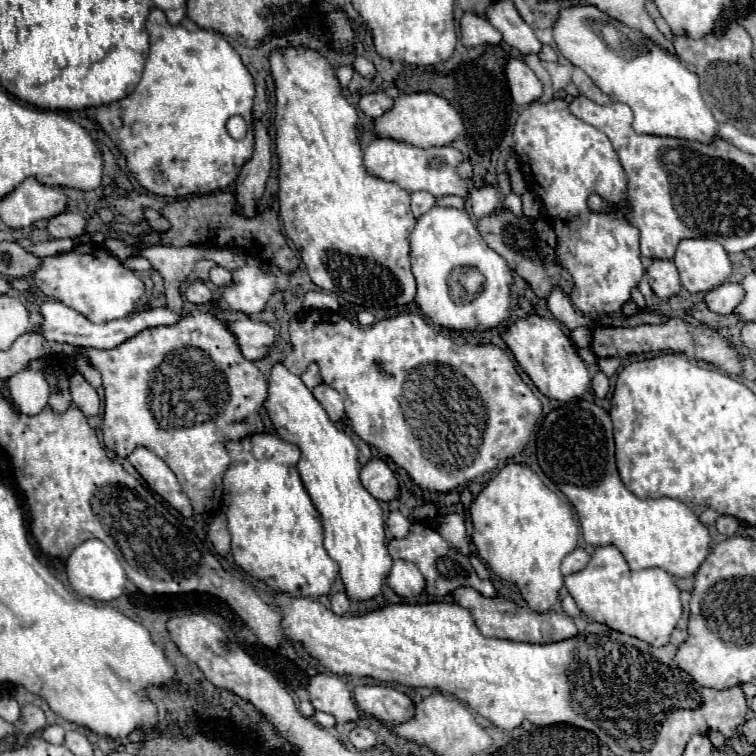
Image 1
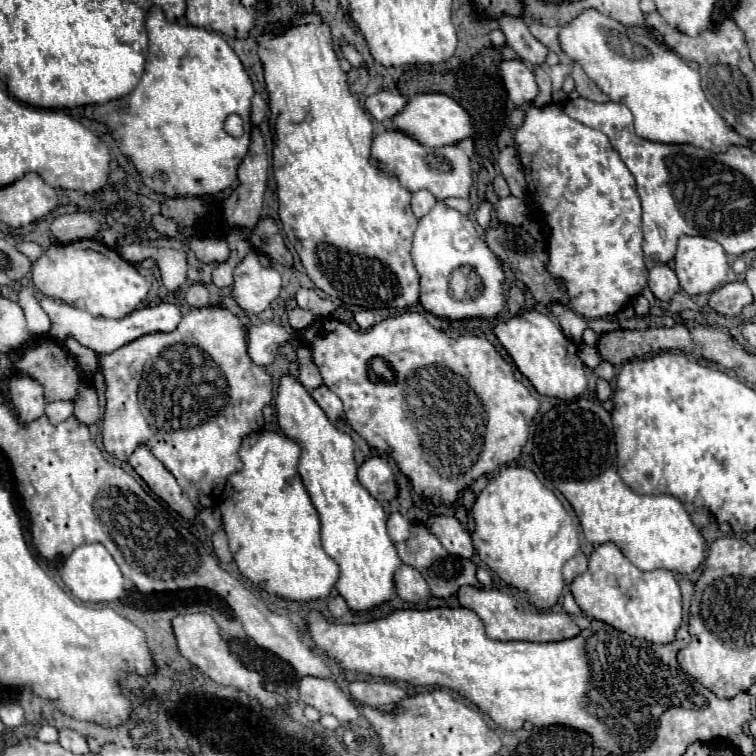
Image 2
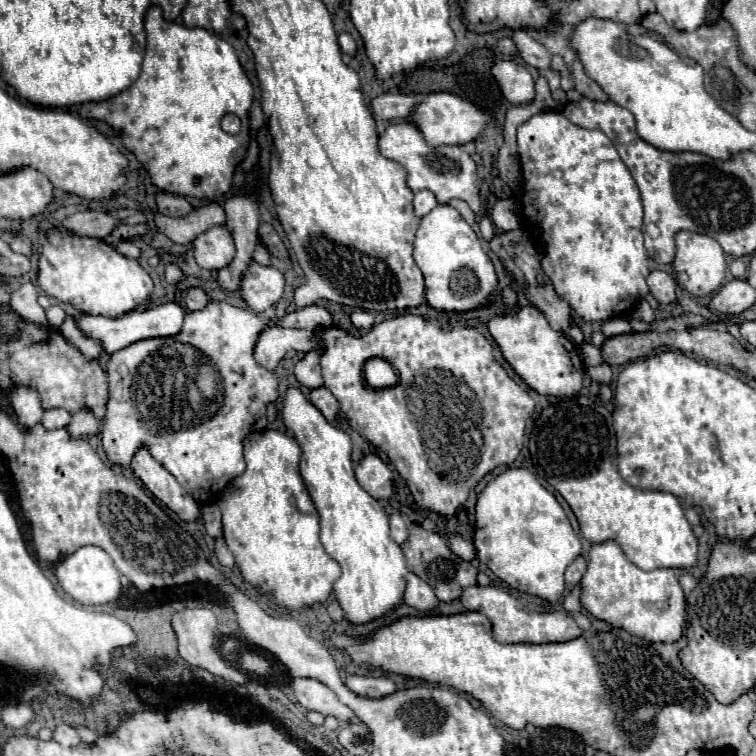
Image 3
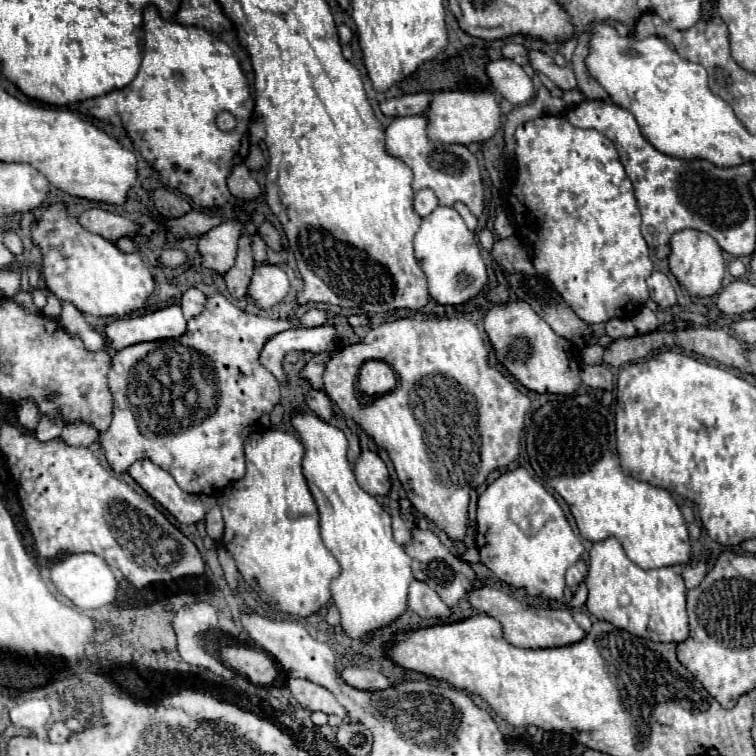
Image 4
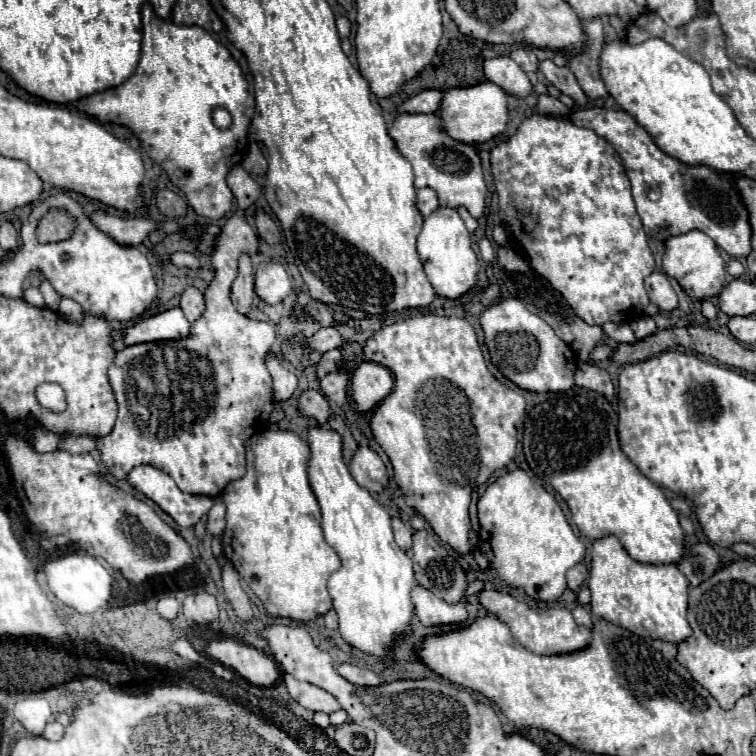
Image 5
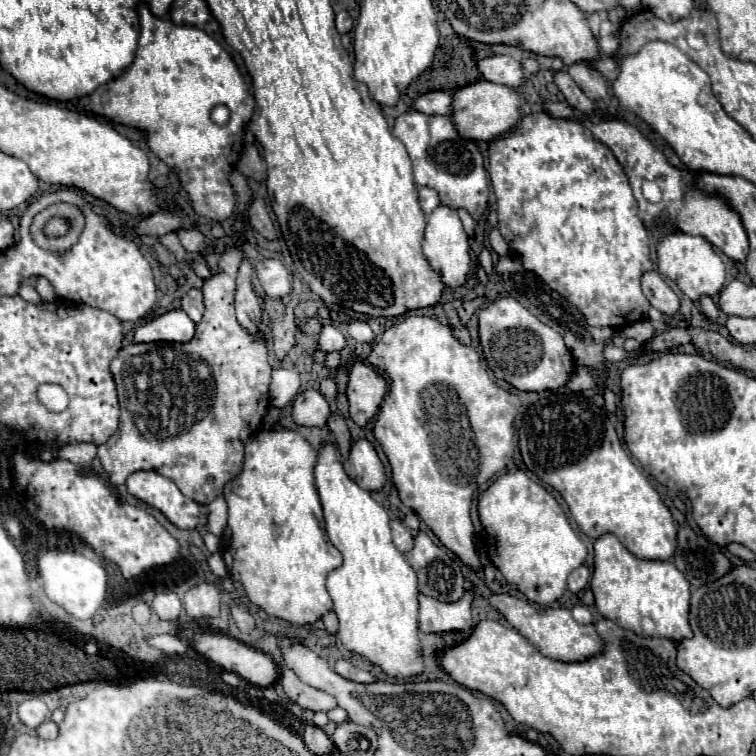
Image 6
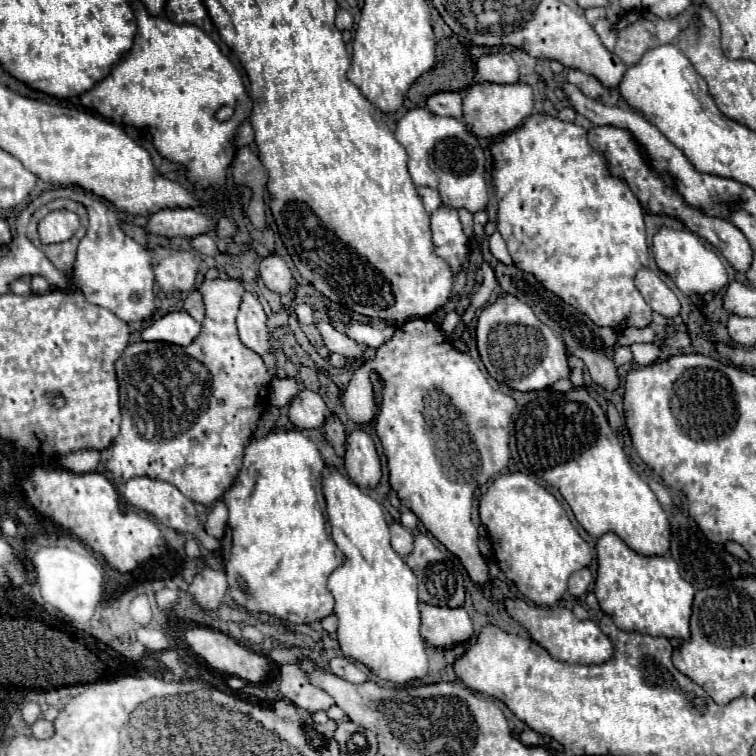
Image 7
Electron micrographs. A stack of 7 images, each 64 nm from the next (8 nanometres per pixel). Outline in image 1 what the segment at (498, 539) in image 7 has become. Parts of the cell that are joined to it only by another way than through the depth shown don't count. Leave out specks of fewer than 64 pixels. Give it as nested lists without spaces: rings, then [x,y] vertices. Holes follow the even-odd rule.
[[[506,464],[470,508],[478,556],[504,580],[518,586],[530,610],[548,612],[564,586],[560,562],[578,544],[578,526],[564,504],[526,464]]]

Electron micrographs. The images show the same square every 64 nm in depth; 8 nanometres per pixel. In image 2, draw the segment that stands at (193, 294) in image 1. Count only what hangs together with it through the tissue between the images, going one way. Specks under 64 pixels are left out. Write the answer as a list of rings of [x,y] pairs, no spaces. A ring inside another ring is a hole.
[[[192,284],[192,286],[186,290],[184,298],[186,298],[186,302],[188,302],[192,308],[204,308],[204,306],[208,306],[210,294],[208,294],[208,290],[206,290],[204,284]]]

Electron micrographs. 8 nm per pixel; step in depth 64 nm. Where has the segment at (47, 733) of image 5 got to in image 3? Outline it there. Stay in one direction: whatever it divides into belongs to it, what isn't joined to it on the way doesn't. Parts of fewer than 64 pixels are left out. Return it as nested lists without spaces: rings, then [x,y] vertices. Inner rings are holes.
[[[62,724],[54,730],[54,740],[62,746],[68,746],[68,748],[76,748],[76,746],[82,744],[78,732],[72,726],[66,726],[66,724]]]

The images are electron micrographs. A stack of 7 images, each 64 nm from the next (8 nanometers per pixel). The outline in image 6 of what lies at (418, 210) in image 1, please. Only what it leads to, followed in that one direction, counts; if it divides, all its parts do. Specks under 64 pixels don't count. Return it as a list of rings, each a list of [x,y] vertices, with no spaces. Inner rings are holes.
[[[418,188],[418,194],[420,194],[420,206],[422,206],[424,214],[430,214],[434,208],[440,206],[440,198],[438,198],[436,190],[432,190],[432,188]]]

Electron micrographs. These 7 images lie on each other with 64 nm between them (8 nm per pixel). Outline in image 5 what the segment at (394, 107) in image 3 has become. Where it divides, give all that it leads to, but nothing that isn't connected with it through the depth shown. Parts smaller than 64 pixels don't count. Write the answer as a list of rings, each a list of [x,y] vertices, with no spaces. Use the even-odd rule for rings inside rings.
[[[422,90],[420,94],[410,96],[404,100],[396,110],[398,112],[408,112],[408,114],[434,114],[438,112],[442,92],[438,90]]]

